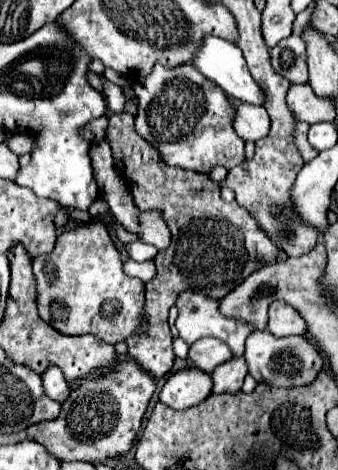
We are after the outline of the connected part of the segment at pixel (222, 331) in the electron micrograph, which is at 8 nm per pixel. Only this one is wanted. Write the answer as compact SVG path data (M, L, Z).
M185 291L185 293L181 293L177 297L175 305L179 309L179 317L175 321L175 327L179 331L179 337L187 345L193 345L195 341L199 341L203 337L217 337L217 339L225 341L231 347L231 351L233 351L235 357L241 357L243 355L243 345L245 345L245 339L249 337L251 329L249 329L249 325L241 325L239 321L233 321L233 319L223 317L221 313L217 313L217 301L215 299L209 299L203 293Z

